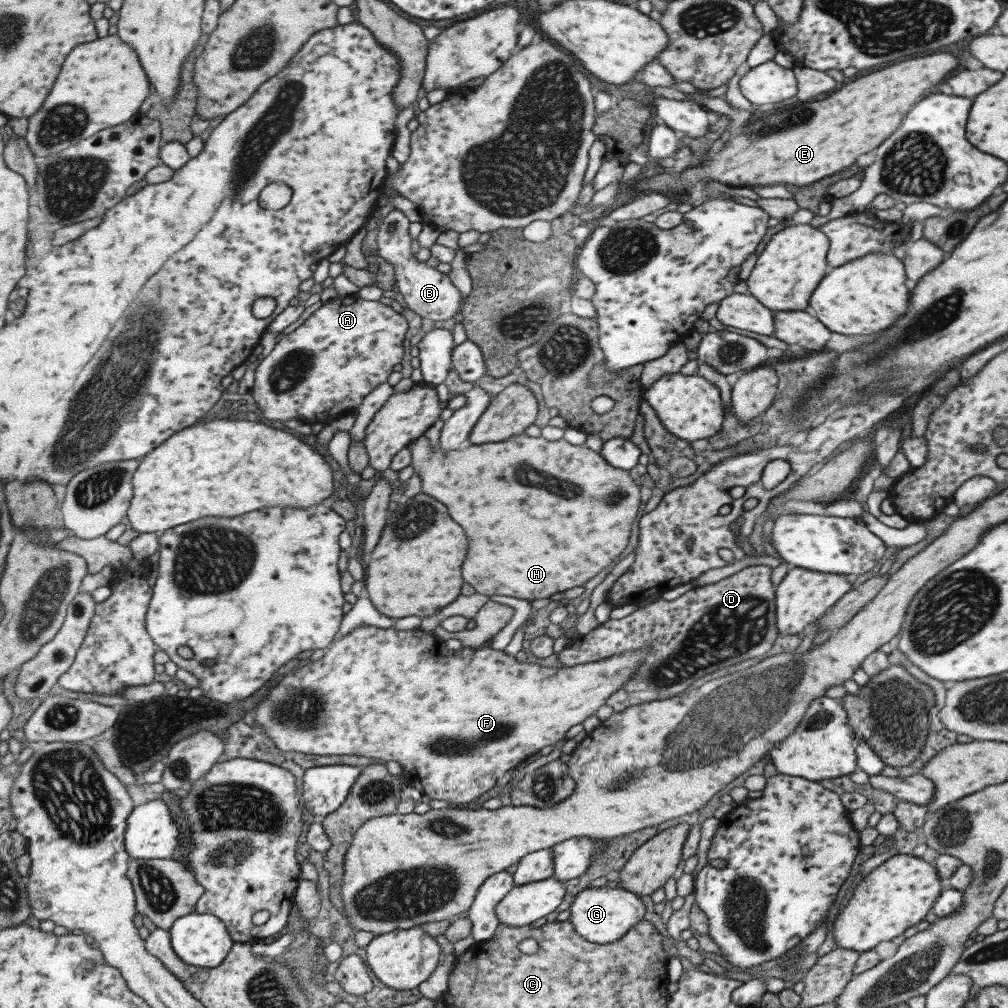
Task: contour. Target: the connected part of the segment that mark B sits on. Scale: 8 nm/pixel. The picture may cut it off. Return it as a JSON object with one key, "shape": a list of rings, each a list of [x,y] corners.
{"shape":[[[393,209],[383,217],[380,217],[377,224],[377,253],[381,258],[390,262],[394,268],[394,281],[398,291],[402,294],[406,306],[420,316],[429,318],[433,322],[437,320],[449,320],[460,310],[459,304],[462,296],[459,290],[449,281],[444,273],[425,265],[423,261],[417,261],[409,252],[409,222],[405,215],[398,209]]]}

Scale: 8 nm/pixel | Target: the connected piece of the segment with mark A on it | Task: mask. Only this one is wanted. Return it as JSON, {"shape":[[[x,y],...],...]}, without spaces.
{"shape":[[[356,295],[334,297],[307,315],[293,331],[283,335],[255,366],[249,402],[267,420],[326,422],[340,414],[355,411],[361,399],[377,385],[386,382],[391,368],[401,362],[401,342],[406,330],[405,319],[379,301],[363,300]]]}

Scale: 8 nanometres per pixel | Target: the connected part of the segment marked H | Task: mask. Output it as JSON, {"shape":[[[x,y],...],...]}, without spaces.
{"shape":[[[521,433],[519,436],[511,436],[503,442],[471,445],[465,450],[453,451],[441,451],[439,446],[430,449],[429,441],[421,436],[419,439],[409,442],[407,448],[411,452],[410,466],[413,468],[413,474],[421,479],[421,493],[431,496],[431,498],[443,504],[447,508],[449,516],[465,530],[469,546],[467,546],[467,556],[463,560],[460,574],[462,581],[467,582],[477,594],[487,596],[499,594],[511,596],[511,598],[521,598],[529,602],[537,600],[537,598],[548,598],[555,592],[563,592],[573,588],[573,586],[585,584],[589,578],[599,574],[617,558],[617,555],[629,542],[629,530],[631,530],[631,522],[633,522],[639,508],[642,488],[629,477],[627,471],[609,466],[598,453],[596,454],[584,445],[571,446],[563,439],[547,442],[542,437],[529,438],[529,436]]]}

